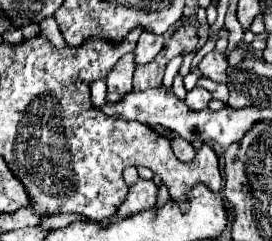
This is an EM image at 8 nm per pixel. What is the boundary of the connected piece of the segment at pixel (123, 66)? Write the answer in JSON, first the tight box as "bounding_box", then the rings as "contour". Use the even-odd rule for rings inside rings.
{"bounding_box":[106,54,134,102],"contour":[[[124,54],[116,66],[112,68],[112,72],[106,78],[108,84],[108,102],[116,102],[120,100],[126,92],[132,92],[132,76],[134,76],[134,54]]]}

